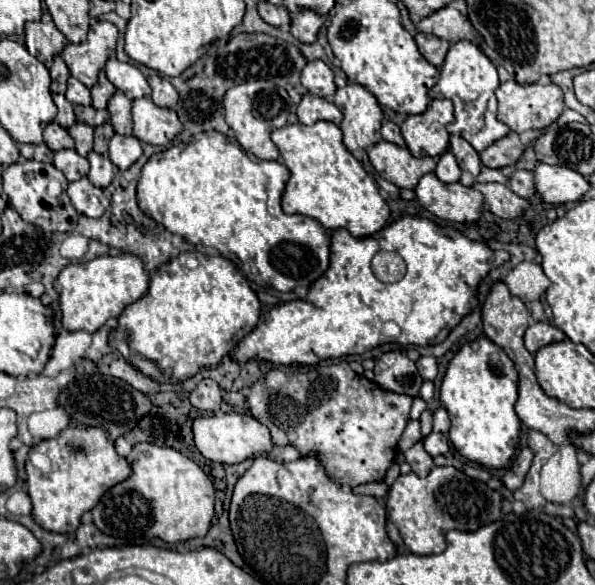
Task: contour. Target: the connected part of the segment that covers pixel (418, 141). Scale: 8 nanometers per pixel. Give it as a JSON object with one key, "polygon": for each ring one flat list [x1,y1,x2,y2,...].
{"polygon":[[432,99,420,115,408,115,402,127,402,137,414,157,438,157,448,149,446,125,454,121,454,109,448,99]]}

